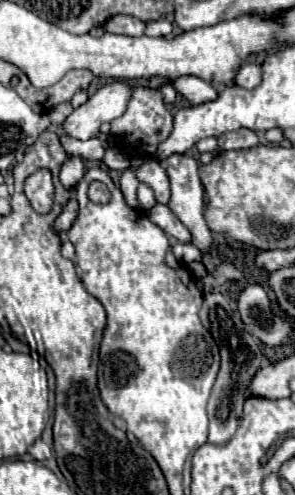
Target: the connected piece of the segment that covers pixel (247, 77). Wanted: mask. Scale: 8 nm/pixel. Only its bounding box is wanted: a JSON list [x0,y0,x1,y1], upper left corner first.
[235,63,261,89]

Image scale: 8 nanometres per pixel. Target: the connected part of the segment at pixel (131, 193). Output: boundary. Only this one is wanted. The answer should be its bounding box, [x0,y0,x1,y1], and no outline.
[121,169,139,209]

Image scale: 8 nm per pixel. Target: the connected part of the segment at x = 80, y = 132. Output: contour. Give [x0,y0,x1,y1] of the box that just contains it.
[61,81,133,141]

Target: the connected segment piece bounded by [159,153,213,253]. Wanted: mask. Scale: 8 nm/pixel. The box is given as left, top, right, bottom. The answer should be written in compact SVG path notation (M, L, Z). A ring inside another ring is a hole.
M171 155L163 161L159 161L159 165L167 171L169 175L169 181L171 181L171 199L169 199L169 209L175 213L175 217L191 231L193 235L193 245L197 245L203 253L209 251L213 239L211 239L211 231L203 219L203 185L201 185L201 179L199 179L199 163L197 159L189 157L189 155Z

